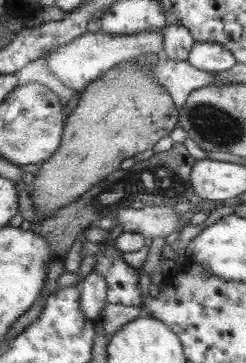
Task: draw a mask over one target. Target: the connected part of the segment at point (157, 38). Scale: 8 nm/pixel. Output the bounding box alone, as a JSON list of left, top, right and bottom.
[46,29,164,92]

